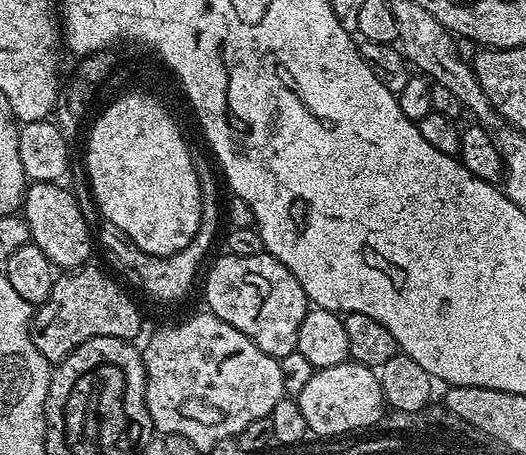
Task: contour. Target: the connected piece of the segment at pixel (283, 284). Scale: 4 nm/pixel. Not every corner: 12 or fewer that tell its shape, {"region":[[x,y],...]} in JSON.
{"region":[[269,253],[209,264],[209,314],[281,361],[308,300]]}

